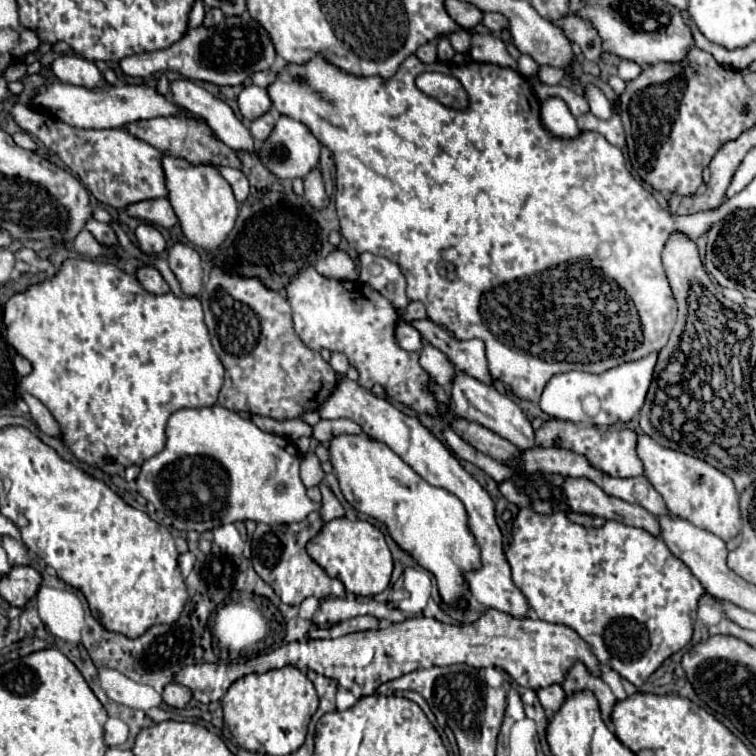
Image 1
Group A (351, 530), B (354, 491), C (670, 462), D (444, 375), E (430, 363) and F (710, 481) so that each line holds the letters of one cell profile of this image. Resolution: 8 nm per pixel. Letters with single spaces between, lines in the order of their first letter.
A
B
C F
D E

